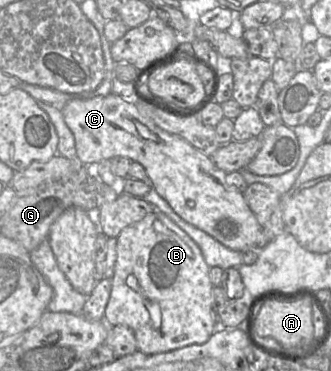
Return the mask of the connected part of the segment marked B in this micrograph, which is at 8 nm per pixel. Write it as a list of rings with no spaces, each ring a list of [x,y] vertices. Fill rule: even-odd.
[[[160,211],[146,215],[120,232],[111,280],[112,288],[104,311],[104,321],[108,326],[123,325],[132,329],[138,351],[157,354],[204,344],[218,328],[218,316],[213,310],[214,285],[210,279],[210,267],[193,239]]]

